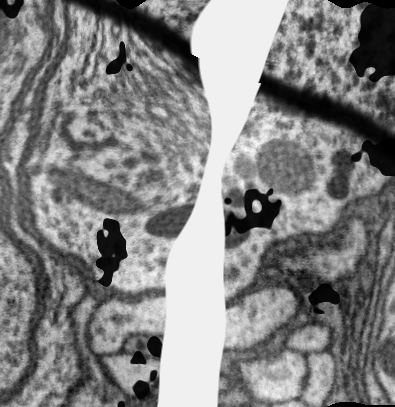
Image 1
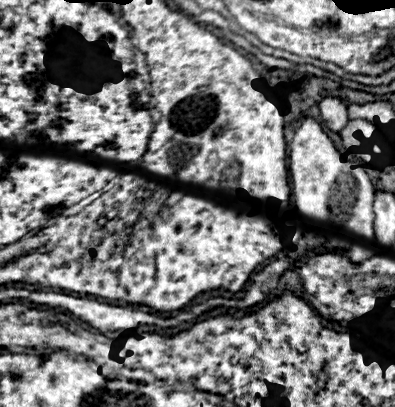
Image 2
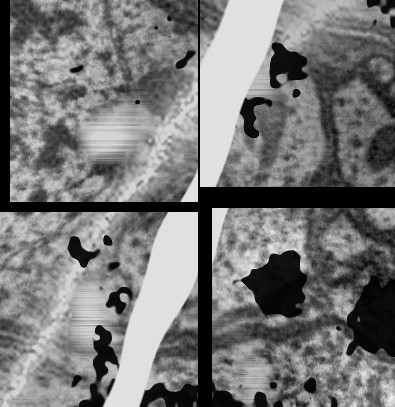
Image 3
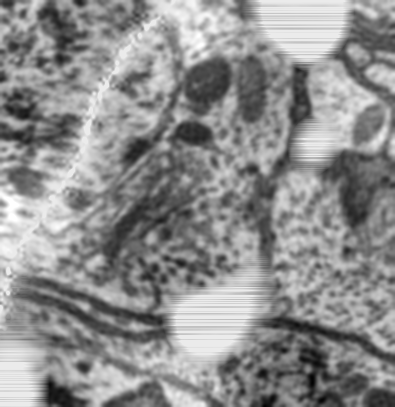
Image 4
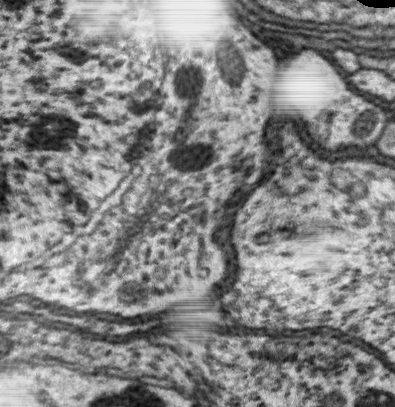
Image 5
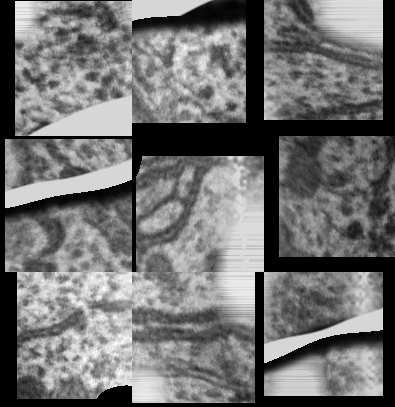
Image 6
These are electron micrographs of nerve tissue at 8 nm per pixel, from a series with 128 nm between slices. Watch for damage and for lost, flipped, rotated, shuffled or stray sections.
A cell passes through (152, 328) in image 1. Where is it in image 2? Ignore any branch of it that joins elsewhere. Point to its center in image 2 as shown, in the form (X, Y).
(335, 198)

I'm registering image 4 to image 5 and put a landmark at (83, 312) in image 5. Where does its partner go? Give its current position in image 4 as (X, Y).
(91, 298)

